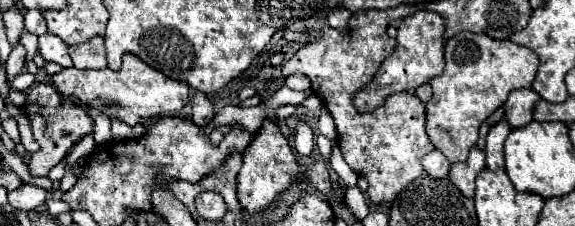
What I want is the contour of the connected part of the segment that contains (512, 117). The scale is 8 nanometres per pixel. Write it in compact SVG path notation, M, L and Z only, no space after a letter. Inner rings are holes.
M531 88L513 90L505 102L505 120L511 128L521 128L533 120L533 108L539 102L539 94Z

